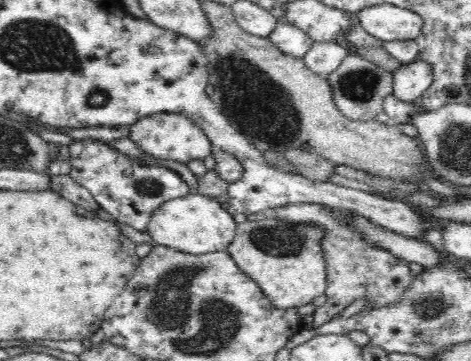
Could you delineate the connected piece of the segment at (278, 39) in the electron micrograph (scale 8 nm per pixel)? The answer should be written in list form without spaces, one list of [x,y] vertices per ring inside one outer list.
[[[287,23],[278,24],[269,39],[283,53],[297,58],[302,58],[314,43],[301,29]]]

